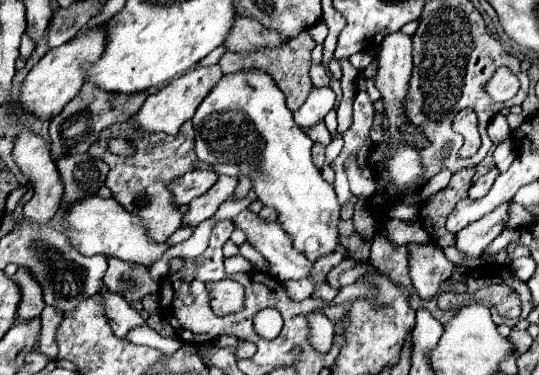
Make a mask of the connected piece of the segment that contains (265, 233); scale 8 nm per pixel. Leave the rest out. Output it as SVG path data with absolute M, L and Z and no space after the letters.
M248 208L234 216L232 222L246 234L246 242L270 262L270 274L278 280L300 280L312 270L312 262L306 260L306 256L302 256L290 244L290 236L282 232L282 226L278 222L272 224L268 220L262 220Z

